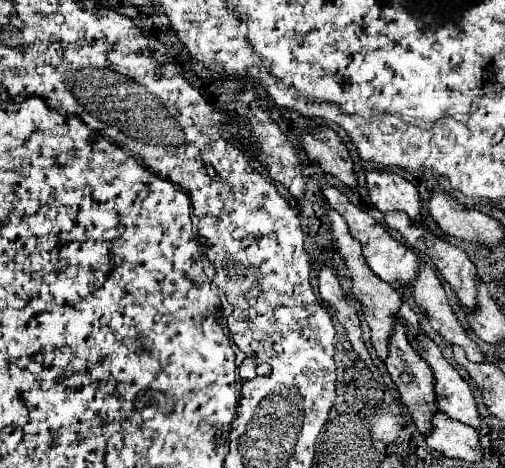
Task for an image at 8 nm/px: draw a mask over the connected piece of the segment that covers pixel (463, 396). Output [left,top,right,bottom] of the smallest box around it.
[398,302,480,430]

